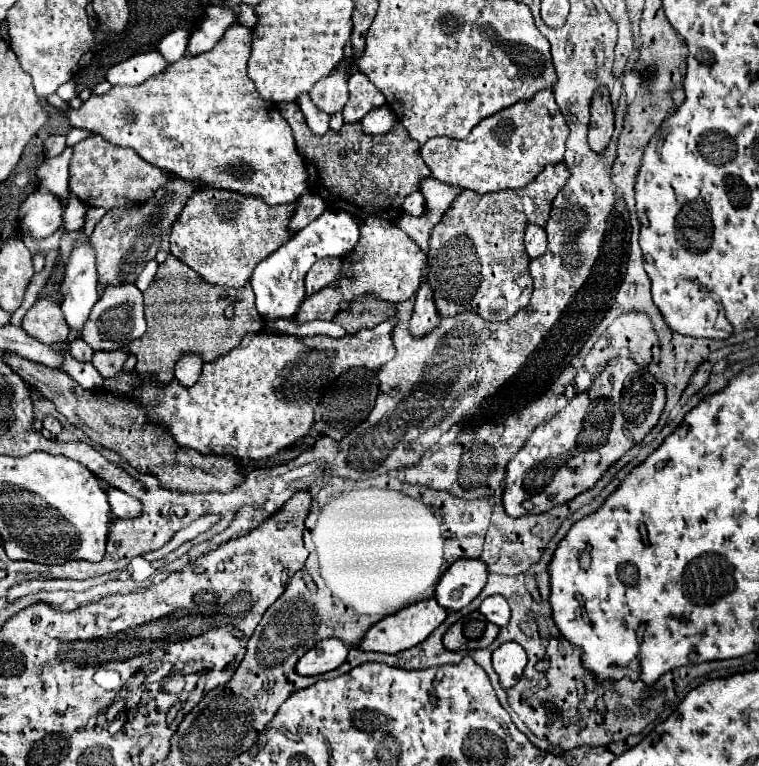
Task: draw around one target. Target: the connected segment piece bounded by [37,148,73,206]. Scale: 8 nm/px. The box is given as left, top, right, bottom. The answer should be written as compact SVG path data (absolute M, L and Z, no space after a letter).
M65 148L65 152L61 156L46 158L37 170L41 184L47 190L51 190L51 194L55 194L63 206L67 206L67 202L69 202L67 178L69 178L71 152L73 152L71 148Z

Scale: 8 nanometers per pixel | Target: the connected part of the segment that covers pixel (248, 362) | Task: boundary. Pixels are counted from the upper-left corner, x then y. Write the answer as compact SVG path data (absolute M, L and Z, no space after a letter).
M387 320L371 330L359 330L355 336L345 336L341 340L337 338L329 338L329 336L313 336L313 338L299 338L299 336L267 336L267 334L245 334L245 338L241 340L241 344L237 348L233 348L229 354L217 358L215 362L209 362L209 364L203 364L203 372L201 372L201 378L191 386L191 388L185 388L181 386L177 380L169 382L165 388L157 388L153 382L141 382L137 372L121 372L121 376L113 378L113 380L105 380L105 388L109 388L111 392L115 394L121 394L121 396L127 396L127 398L137 398L141 402L141 406L149 412L151 418L157 418L163 426L167 426L167 430L175 436L177 444L179 446L185 446L185 448L193 448L201 454L217 454L217 456L235 456L235 458L253 458L253 460L261 460L261 458L269 458L273 454L277 454L279 450L291 446L295 440L303 438L305 434L309 434L311 426L313 426L313 406L317 406L319 402L319 396L321 396L321 388L327 386L329 382L335 380L335 376L343 374L345 370L353 368L353 366L365 366L369 370L377 370L381 368L383 364L387 364L393 356L395 356L395 346L393 346L393 340L391 340L391 332L393 332L393 326L395 326L395 320Z

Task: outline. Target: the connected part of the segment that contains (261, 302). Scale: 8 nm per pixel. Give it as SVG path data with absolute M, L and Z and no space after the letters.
M325 210L321 218L305 226L293 240L283 244L279 250L269 254L251 274L253 292L257 296L257 310L265 320L295 320L301 302L305 298L305 274L309 268L327 254L345 256L353 250L359 238L359 222L343 210Z

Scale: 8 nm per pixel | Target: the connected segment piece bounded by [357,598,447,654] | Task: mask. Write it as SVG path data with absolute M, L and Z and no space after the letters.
M435 598L415 602L415 604L411 604L411 606L401 608L397 614L391 614L391 616L379 620L377 624L373 624L373 626L367 630L367 634L363 636L363 640L357 644L357 648L363 650L363 652L399 654L401 650L407 650L407 648L413 648L413 646L421 644L445 618L447 618L447 610L441 608L441 606L435 602Z

